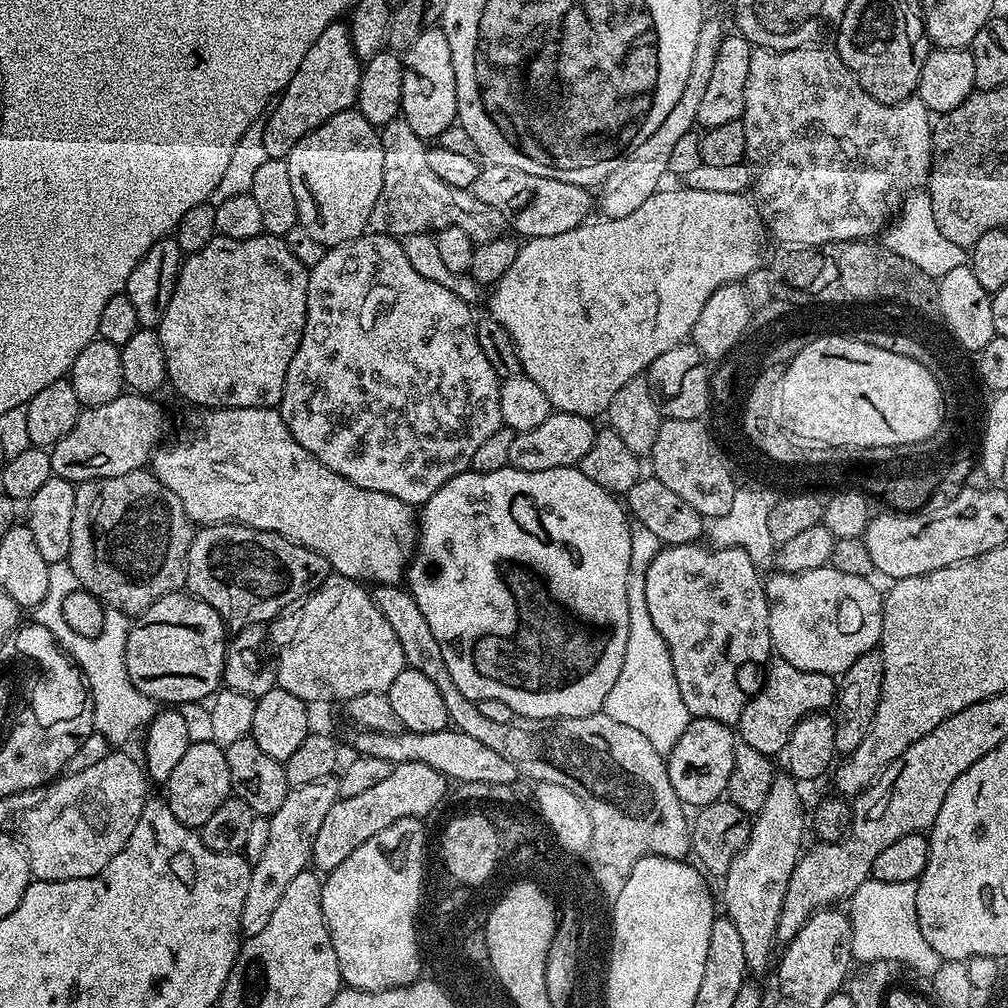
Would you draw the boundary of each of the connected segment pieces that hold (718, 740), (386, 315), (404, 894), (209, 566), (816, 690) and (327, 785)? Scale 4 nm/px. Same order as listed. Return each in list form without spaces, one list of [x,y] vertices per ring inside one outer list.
[[[689,719],[682,738],[674,742],[674,750],[666,756],[670,786],[674,786],[681,804],[703,809],[727,793],[737,743],[737,733],[729,725],[717,720]]]
[[[365,234],[354,238],[345,244],[339,244],[325,251],[324,257],[311,265],[308,273],[308,293],[306,294],[306,316],[304,318],[304,329],[300,335],[300,345],[294,354],[294,358],[288,367],[286,374],[286,382],[284,383],[284,393],[280,398],[278,411],[280,416],[286,422],[286,426],[290,430],[290,434],[298,441],[298,443],[310,454],[314,454],[314,458],[318,458],[318,462],[322,462],[322,466],[326,466],[334,474],[338,474],[342,478],[346,478],[354,486],[362,486],[366,490],[378,490],[382,494],[390,494],[394,498],[398,498],[402,502],[413,506],[423,505],[425,500],[429,498],[441,488],[450,478],[454,478],[458,474],[469,471],[474,458],[474,450],[478,450],[478,446],[482,446],[482,442],[486,442],[486,438],[490,438],[490,434],[494,434],[502,426],[500,418],[500,382],[501,377],[496,376],[493,361],[489,360],[486,353],[480,348],[480,344],[476,340],[476,332],[472,328],[472,312],[468,309],[469,301],[456,293],[449,285],[439,284],[430,278],[422,278],[422,274],[418,274],[418,270],[414,270],[414,266],[410,266],[410,262],[404,253],[403,243],[397,237],[385,236],[383,234]]]
[[[409,818],[386,826],[386,830],[362,842],[346,862],[323,877],[320,889],[322,914],[338,958],[341,981],[347,987],[377,992],[401,988],[421,979],[422,970],[415,958],[412,934],[413,911],[417,904],[417,889],[420,888],[420,845],[426,835],[426,828],[420,824],[423,823],[419,819]]]
[[[205,524],[193,535],[190,542],[185,581],[191,595],[214,606],[225,625],[237,630],[251,624],[267,625],[284,607],[311,596],[329,575],[330,569],[322,554],[290,542],[278,534],[245,524]]]
[[[779,658],[773,659],[766,671],[760,693],[744,705],[738,736],[746,746],[754,746],[754,750],[776,758],[784,752],[791,732],[804,716],[833,707],[838,684],[827,672],[803,672]]]
[[[331,776],[316,783],[307,783],[306,786],[289,789],[282,806],[269,817],[269,837],[262,854],[253,863],[250,886],[247,887],[246,903],[240,919],[241,931],[247,937],[262,932],[270,914],[274,912],[274,907],[281,900],[286,886],[298,873],[307,869],[318,826],[330,812],[330,807],[339,799],[339,794],[340,783],[337,777]]]

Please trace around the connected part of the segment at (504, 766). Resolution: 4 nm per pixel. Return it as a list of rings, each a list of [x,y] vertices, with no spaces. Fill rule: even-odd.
[[[451,727],[443,728],[430,734],[418,734],[407,730],[394,732],[370,732],[356,730],[352,736],[352,744],[355,750],[362,756],[374,758],[386,758],[394,766],[406,762],[422,762],[426,766],[434,766],[449,781],[461,780],[464,784],[479,786],[482,784],[516,784],[518,773],[514,762],[510,758],[502,758],[490,746],[482,746],[470,734],[462,734]]]

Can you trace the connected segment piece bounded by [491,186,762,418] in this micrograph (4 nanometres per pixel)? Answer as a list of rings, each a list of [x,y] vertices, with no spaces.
[[[677,186],[673,192],[658,190],[638,210],[626,214],[622,218],[593,219],[578,225],[574,230],[566,230],[566,234],[554,234],[546,238],[528,238],[517,247],[514,262],[496,281],[492,292],[492,316],[504,327],[506,335],[512,339],[516,347],[516,356],[520,359],[523,375],[529,376],[546,394],[553,409],[557,412],[577,412],[579,416],[589,418],[603,417],[610,406],[610,398],[630,380],[637,379],[647,373],[648,367],[658,358],[658,354],[666,354],[666,350],[676,348],[691,337],[694,322],[698,320],[698,313],[706,304],[706,298],[716,288],[723,284],[734,284],[743,281],[744,277],[761,267],[760,260],[760,232],[762,236],[762,221],[755,203],[744,194],[710,194],[710,190],[690,190]]]

